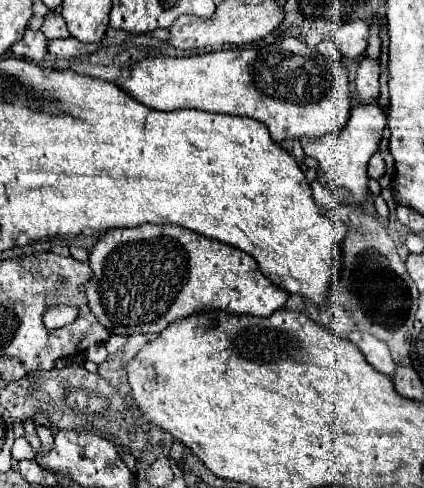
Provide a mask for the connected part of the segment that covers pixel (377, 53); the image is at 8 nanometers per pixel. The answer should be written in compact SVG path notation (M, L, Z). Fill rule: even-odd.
M371 23L371 37L369 37L369 47L365 51L365 57L373 59L373 61L379 61L379 57L381 57L381 39L379 39L375 23Z

